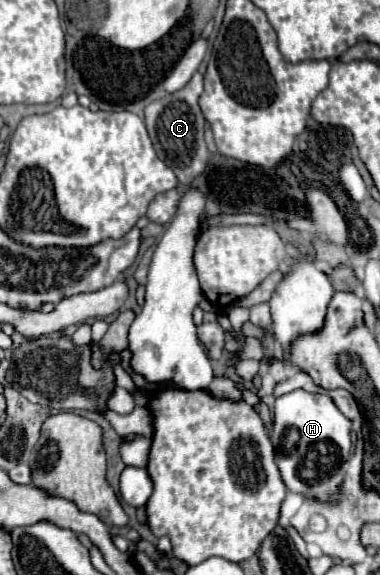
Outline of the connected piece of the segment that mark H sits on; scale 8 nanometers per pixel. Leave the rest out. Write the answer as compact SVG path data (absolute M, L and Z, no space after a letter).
M294 390L276 398L272 446L276 452L276 464L288 490L310 498L336 502L340 498L340 484L344 478L342 466L352 448L350 430L352 422L336 408L328 394Z

